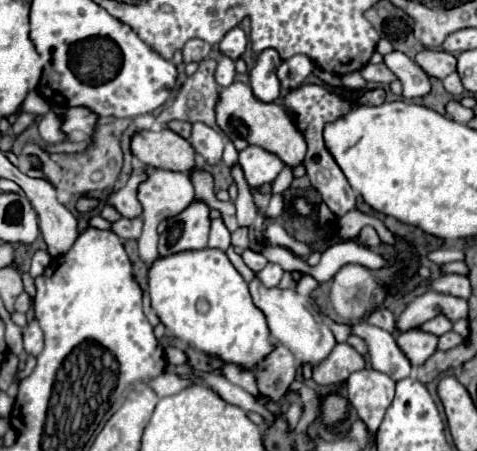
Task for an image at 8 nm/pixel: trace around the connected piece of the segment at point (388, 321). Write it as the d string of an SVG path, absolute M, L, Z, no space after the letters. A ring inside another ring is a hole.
M381 308L381 310L371 312L371 316L367 318L367 322L373 324L373 326L383 328L383 330L387 330L387 332L395 332L395 316L393 316L393 312L387 310L387 308Z

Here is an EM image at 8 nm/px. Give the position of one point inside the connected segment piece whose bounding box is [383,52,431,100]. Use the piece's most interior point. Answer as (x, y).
(415, 82)

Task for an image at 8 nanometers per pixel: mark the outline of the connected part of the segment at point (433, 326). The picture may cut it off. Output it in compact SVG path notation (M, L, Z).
M439 314L434 319L427 321L420 326L420 329L441 336L453 329L453 323L443 314Z

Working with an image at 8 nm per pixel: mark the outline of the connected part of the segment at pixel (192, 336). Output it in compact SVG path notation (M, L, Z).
M219 248L159 256L149 268L149 296L167 332L209 356L253 368L273 350L263 312L253 306L247 282Z

